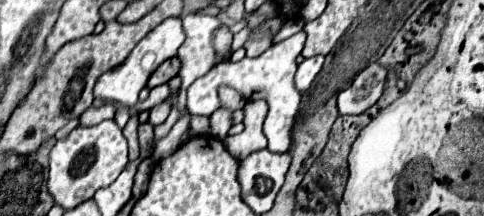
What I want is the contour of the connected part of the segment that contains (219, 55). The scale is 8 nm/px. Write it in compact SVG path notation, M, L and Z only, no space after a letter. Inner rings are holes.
M222 24L220 28L216 28L214 38L212 38L212 44L214 44L214 50L216 50L216 64L224 62L230 56L232 38L234 38L234 34L230 32L230 28L226 24Z

